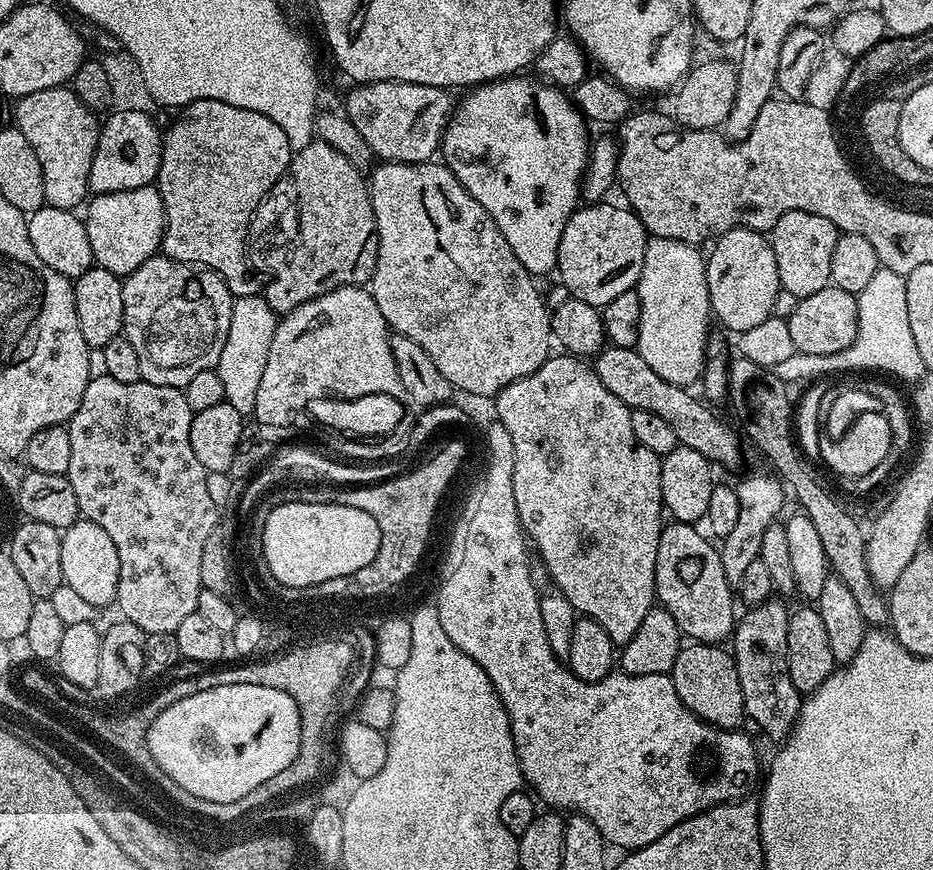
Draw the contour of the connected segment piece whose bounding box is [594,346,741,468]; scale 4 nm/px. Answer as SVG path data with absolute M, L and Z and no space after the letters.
M605 346L596 353L594 367L598 378L602 378L602 386L606 386L614 398L622 398L628 408L650 410L650 414L658 414L658 418L663 418L674 429L676 439L683 447L698 450L698 454L702 454L702 458L706 458L713 466L739 466L741 437L738 432L736 437L735 430L723 424L699 395L691 396L687 387L666 382L666 378L658 378L658 374L646 366L646 358L642 358L635 348Z

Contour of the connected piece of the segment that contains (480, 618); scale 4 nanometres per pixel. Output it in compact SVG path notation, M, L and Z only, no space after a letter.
M499 422L489 424L486 433L488 433L488 469L485 470L484 477L477 482L476 489L466 497L462 504L463 508L470 508L470 512L474 512L474 518L468 524L464 560L462 560L458 572L450 574L445 571L443 573L444 581L441 582L440 589L436 592L434 603L438 610L438 618L442 618L442 630L446 630L450 642L454 642L454 646L458 650L462 650L462 654L470 654L470 658L474 658L474 662L478 662L478 666L482 666L482 670L486 670L486 678L490 678L490 682L506 710L514 738L514 750L518 754L523 783L541 801L544 799L548 803L549 809L564 810L560 808L569 808L567 810L569 813L585 816L598 828L604 841L611 847L613 844L616 848L624 848L623 850L635 850L650 846L650 842L662 838L662 834L666 834L666 830L678 826L678 822L682 822L686 818L694 818L699 812L705 812L707 808L724 804L728 800L739 800L747 797L751 793L748 791L751 790L756 775L760 772L760 760L756 757L755 742L744 733L744 730L715 728L713 724L707 724L705 720L694 715L684 705L682 698L678 698L669 673L631 676L625 672L613 670L609 676L598 682L582 682L582 678L575 676L566 667L565 661L555 656L550 648L549 639L546 638L545 627L542 626L539 596L536 593L536 585L532 581L533 569L530 565L528 566L528 552L524 549L526 533L520 526L518 506L514 502L514 441L510 439L510 433L506 431L506 426L502 426Z

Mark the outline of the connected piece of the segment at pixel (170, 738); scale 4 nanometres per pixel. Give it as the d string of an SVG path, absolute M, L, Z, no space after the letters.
M227 684L226 686L207 688L198 694L190 694L190 698L178 698L178 702L174 702L174 706L166 706L166 710L159 712L153 718L152 725L148 727L146 743L148 755L154 762L158 762L158 766L167 776L174 778L174 782L178 786L182 786L182 790L194 794L197 798L204 798L206 802L233 804L238 802L238 798L246 798L246 794L250 794L252 790L258 790L264 783L269 782L270 778L281 773L295 761L299 750L299 732L299 708L290 694L286 694L282 690L274 690L265 684Z

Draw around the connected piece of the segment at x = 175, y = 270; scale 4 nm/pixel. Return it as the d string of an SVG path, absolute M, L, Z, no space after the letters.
M163 254L151 256L138 270L122 280L122 306L124 307L123 336L138 354L142 365L140 379L147 384L184 389L202 370L215 369L222 358L222 346L226 346L226 333L230 330L232 291L218 273L198 264L183 264Z

